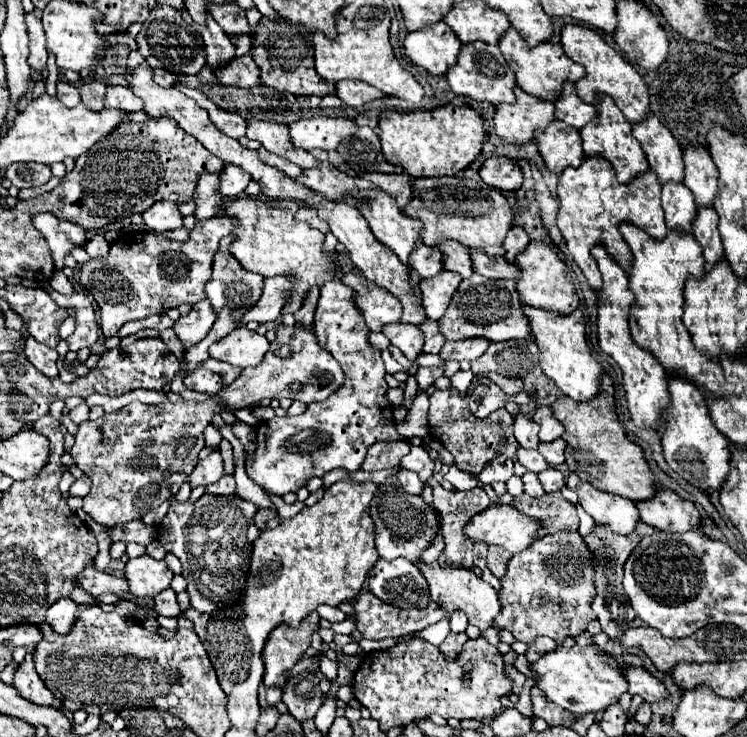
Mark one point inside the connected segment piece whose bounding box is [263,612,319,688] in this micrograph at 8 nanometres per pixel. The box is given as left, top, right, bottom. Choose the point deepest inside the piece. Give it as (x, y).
(285, 645)

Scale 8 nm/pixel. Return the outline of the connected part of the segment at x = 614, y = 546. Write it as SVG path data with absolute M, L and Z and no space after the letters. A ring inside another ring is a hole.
M597 526L595 534L591 536L585 536L585 542L589 544L591 552L593 552L593 560L595 560L595 574L597 574L597 580L599 580L599 586L597 586L597 596L591 604L591 608L595 610L599 622L601 622L601 628L603 632L609 636L609 638L617 638L623 630L627 630L629 622L635 620L635 612L623 592L623 586L621 586L621 580L623 580L623 564L625 560L629 558L631 550L637 546L637 542L641 540L641 536L637 536L635 532L631 536L617 536L613 534L609 528L603 528L603 526Z

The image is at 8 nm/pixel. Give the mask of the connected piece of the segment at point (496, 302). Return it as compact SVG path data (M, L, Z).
M473 274L471 278L463 280L463 284L459 284L445 316L439 322L441 322L441 334L447 340L465 340L473 336L481 336L491 342L531 338L531 324L523 312L515 280L491 280Z

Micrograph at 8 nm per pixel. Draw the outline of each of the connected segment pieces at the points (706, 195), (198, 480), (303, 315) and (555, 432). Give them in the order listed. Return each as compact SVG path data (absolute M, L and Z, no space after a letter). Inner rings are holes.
M685 148L685 184L695 194L697 206L709 206L717 194L717 168L707 148Z
M213 450L207 458L199 460L189 476L191 486L207 486L223 476L223 458L219 450Z
M311 288L311 292L307 294L307 300L303 302L301 310L295 314L295 320L303 326L311 326L313 324L313 314L315 314L315 306L317 306L317 298L319 298L319 288Z
M539 406L535 410L535 416L533 416L535 422L539 422L541 430L539 430L539 440L543 442L551 442L551 440L557 440L563 436L563 426L559 424L559 420L555 420L553 412L549 406Z

